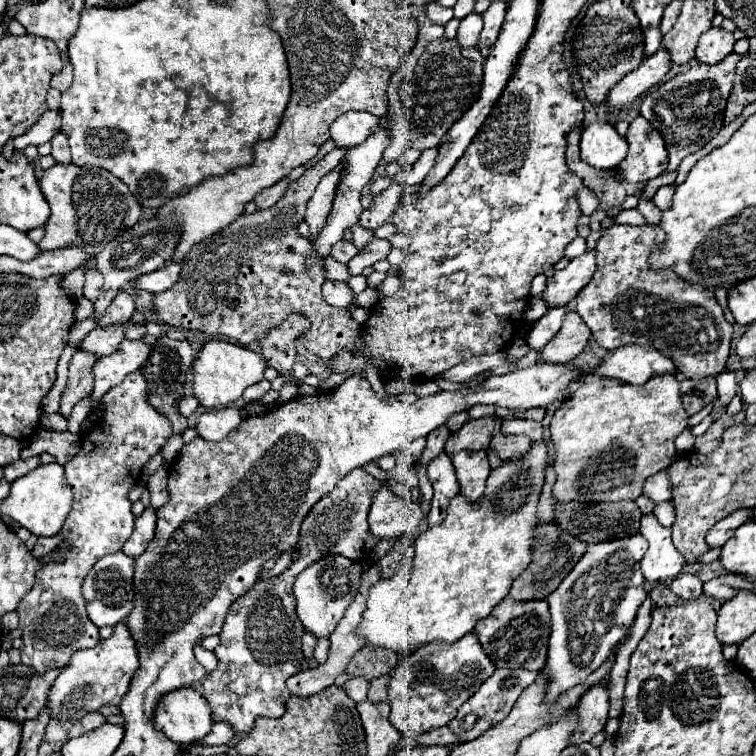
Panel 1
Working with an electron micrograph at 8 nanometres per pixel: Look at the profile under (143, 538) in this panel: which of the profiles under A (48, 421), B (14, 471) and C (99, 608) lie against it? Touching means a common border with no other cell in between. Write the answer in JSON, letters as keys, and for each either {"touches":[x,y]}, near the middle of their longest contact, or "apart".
{"A":"apart","B":"apart","C":{"touches":[128,554]}}

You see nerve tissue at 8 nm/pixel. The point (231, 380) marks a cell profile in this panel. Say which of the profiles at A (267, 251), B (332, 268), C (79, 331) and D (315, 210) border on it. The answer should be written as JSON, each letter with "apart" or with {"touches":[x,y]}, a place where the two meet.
{"A":{"touches":[228,340]},"B":"apart","C":"apart","D":"apart"}

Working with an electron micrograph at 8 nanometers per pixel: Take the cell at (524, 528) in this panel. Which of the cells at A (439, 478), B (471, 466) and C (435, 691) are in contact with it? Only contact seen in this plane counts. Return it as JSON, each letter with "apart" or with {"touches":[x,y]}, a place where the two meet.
{"A":{"touches":[446,512]},"B":{"touches":[481,495]},"C":{"touches":[444,641]}}

